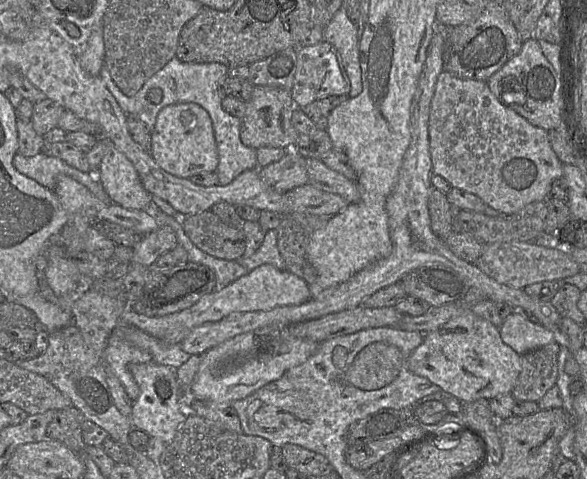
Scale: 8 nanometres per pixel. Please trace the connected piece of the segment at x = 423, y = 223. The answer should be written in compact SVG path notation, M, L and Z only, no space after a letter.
M437 20L435 21L435 28L427 49L426 60L424 63L423 71L420 75L418 86L412 101L411 120L410 120L411 136L412 136L411 142L404 155L403 162L399 171L398 181L395 185L395 188L393 189L393 191L391 192L386 201L386 212L388 215L389 233L393 244L393 249L391 254L388 257L379 260L373 263L372 265L364 268L363 270L357 272L347 281L332 288L326 289L320 292L319 294L316 294L315 296L311 297L310 300L301 305L280 306L269 311L233 313L221 319L220 321L206 323L196 328L193 328L179 344L180 348L184 352L188 353L189 355L202 355L211 348L239 334L254 332L260 329L267 329L267 328L289 327L291 325L295 325L298 323L315 320L331 313L336 313L356 308L359 305L361 305L362 302L367 297L371 296L375 292L387 286L390 286L391 284L399 282L402 279L402 277L407 273L409 273L410 271L431 264L441 264L449 268L452 268L458 274L460 274L460 276L465 280L466 284L469 287L469 290L477 290L484 295L485 299L488 299L494 303L503 302L510 305L514 310L524 312L529 317L533 318L535 321L544 326L546 329L551 331L555 336L555 341L560 346L569 348L568 337L562 329L562 324L561 324L562 317L549 301L545 302L533 299L528 294L526 294L522 289L515 289L506 286L504 284L498 283L493 278L483 273L475 264L469 263L457 257L447 246L444 239L441 239L438 236L436 236L431 230L428 199L430 191L433 188L430 181L433 171L432 171L432 160L430 155L430 145L429 145L428 121L429 121L430 105L432 97L434 95L436 81L439 74L442 71L444 71L444 51L446 49L446 41L448 38L450 28L452 27L447 27L445 25L438 23Z

